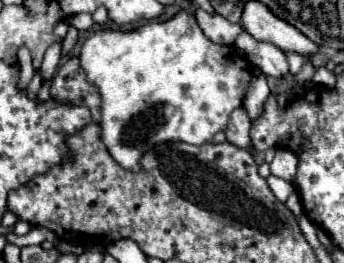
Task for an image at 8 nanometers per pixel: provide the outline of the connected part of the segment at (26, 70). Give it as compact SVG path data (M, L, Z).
M27 47L19 49L19 67L21 67L21 75L19 75L17 89L23 91L31 83L31 79L33 79L33 65L31 65L31 55L29 55Z

